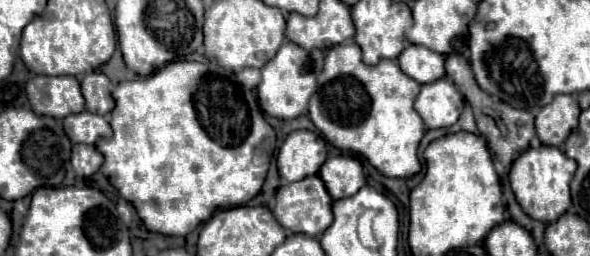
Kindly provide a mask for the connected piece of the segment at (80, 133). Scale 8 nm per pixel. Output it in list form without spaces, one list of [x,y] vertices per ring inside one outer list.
[[[83,111],[65,117],[65,133],[73,143],[95,143],[101,137],[111,137],[113,129],[105,117]]]

